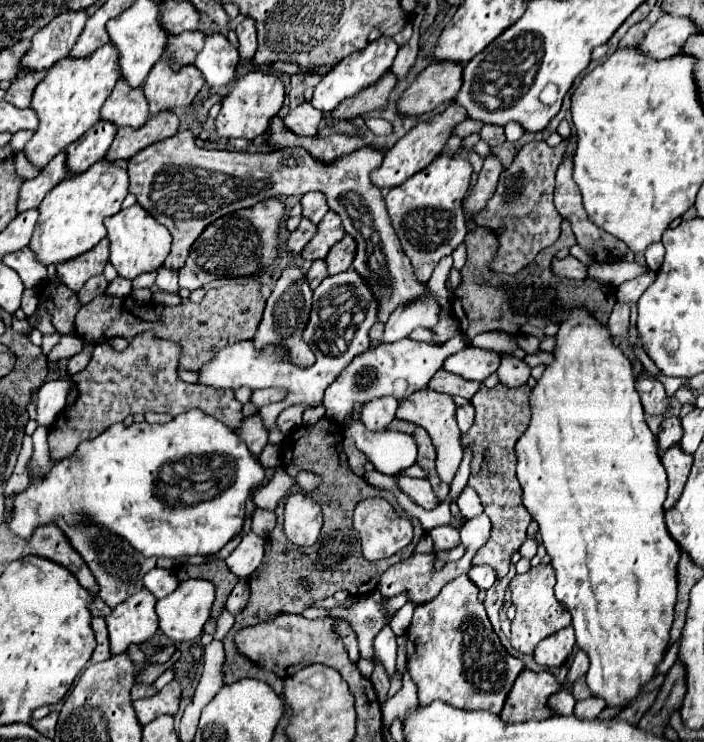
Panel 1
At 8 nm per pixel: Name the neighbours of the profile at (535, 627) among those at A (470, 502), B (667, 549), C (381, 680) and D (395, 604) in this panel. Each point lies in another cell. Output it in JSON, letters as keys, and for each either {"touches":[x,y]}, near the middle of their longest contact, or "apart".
{"A":"apart","B":{"touches":[555,594]},"C":"apart","D":"apart"}

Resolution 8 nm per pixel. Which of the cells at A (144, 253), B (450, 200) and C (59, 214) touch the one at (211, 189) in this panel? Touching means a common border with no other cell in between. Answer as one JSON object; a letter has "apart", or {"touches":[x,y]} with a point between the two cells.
{"A":{"touches":[162,226]},"B":{"touches":[400,244]},"C":{"touches":[129,180]}}

